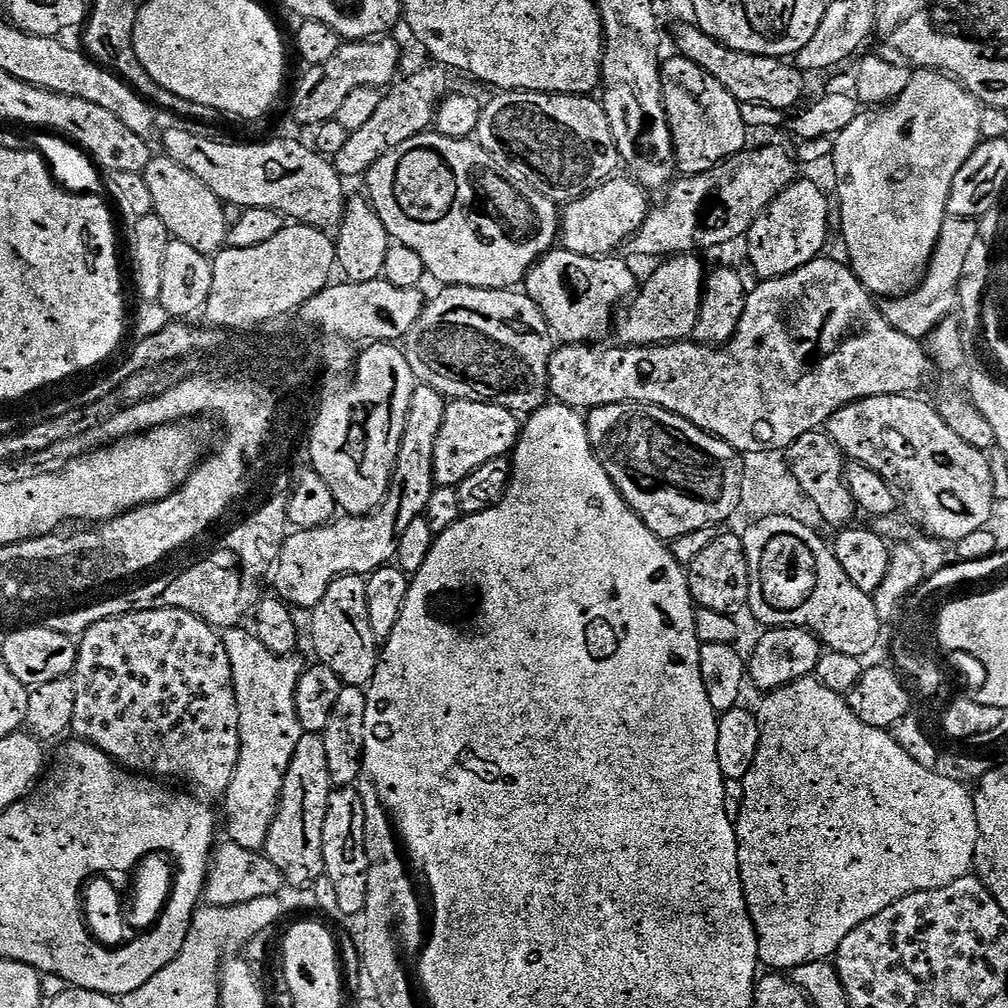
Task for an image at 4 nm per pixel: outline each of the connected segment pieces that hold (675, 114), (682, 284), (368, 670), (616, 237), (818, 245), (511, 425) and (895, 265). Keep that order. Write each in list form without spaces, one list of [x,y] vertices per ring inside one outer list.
[[[673,55],[673,60],[665,59],[660,69],[660,81],[664,87],[664,109],[670,122],[672,141],[676,147],[676,163],[684,176],[700,176],[704,172],[716,168],[724,161],[739,156],[745,151],[750,129],[744,124],[741,103],[728,93],[726,86],[718,82],[706,70],[702,70],[694,62],[682,55]]]
[[[677,254],[657,263],[660,265],[656,273],[645,284],[643,281],[631,297],[627,305],[628,313],[615,321],[614,332],[620,335],[621,345],[647,348],[657,344],[684,342],[695,333],[706,279],[706,268],[700,265],[698,257],[696,254]]]
[[[339,576],[322,594],[322,602],[311,609],[312,616],[312,648],[316,651],[315,659],[326,665],[340,681],[350,687],[364,688],[372,683],[378,663],[378,642],[374,638],[374,629],[370,627],[370,606],[368,605],[368,586],[365,577]]]
[[[613,178],[587,192],[581,200],[573,200],[562,212],[562,244],[579,256],[607,257],[616,247],[627,245],[644,224],[649,214],[649,193],[635,179]]]
[[[800,178],[796,183],[791,184],[788,189],[778,197],[772,205],[768,207],[763,216],[753,222],[751,228],[746,233],[748,240],[748,260],[752,263],[754,271],[760,275],[761,281],[777,280],[779,276],[789,276],[791,272],[796,272],[802,266],[806,266],[811,260],[817,259],[824,248],[824,243],[830,240],[830,233],[827,222],[827,198],[818,190],[814,182]]]
[[[453,400],[444,409],[442,430],[436,439],[434,454],[430,461],[435,483],[442,488],[455,489],[463,485],[466,477],[472,476],[479,468],[487,468],[499,456],[515,449],[522,431],[519,415],[497,404]]]
[[[920,70],[909,79],[906,90],[902,90],[899,100],[887,105],[875,116],[875,111],[864,110],[850,122],[850,126],[844,132],[837,135],[834,140],[834,157],[836,159],[837,176],[842,182],[840,189],[841,200],[844,203],[844,231],[842,240],[846,247],[852,251],[850,267],[865,284],[868,291],[873,294],[904,294],[909,291],[908,284],[915,285],[918,278],[923,277],[926,271],[926,262],[931,261],[934,246],[940,240],[940,231],[944,228],[944,221],[948,216],[948,199],[956,172],[962,170],[964,161],[972,152],[972,149],[980,144],[980,113],[982,105],[975,99],[971,92],[967,91],[963,84],[957,82],[947,74],[941,74],[935,70]]]

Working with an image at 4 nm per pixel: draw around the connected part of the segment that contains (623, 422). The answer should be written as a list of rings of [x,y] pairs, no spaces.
[[[611,404],[593,408],[587,413],[586,423],[592,450],[601,466],[632,513],[659,540],[671,542],[682,538],[682,534],[694,534],[694,530],[716,528],[723,520],[724,523],[731,521],[742,494],[744,462],[741,453],[724,440],[703,432],[678,413],[667,412],[653,404]]]

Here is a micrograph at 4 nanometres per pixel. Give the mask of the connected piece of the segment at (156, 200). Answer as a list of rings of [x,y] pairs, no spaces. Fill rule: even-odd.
[[[163,154],[152,159],[142,175],[146,186],[150,186],[152,211],[162,218],[162,222],[166,222],[169,237],[186,242],[186,246],[194,246],[194,250],[206,257],[225,247],[229,228],[223,213],[224,204],[213,194],[210,186]]]

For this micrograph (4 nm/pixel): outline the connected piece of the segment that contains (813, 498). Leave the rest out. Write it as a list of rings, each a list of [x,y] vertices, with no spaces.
[[[817,430],[802,434],[802,438],[798,438],[787,448],[786,459],[807,503],[816,507],[817,514],[832,530],[843,529],[855,521],[852,519],[858,516],[858,509],[852,488],[848,485],[850,468],[847,468],[849,465],[846,463],[844,451],[829,438],[827,431]]]

